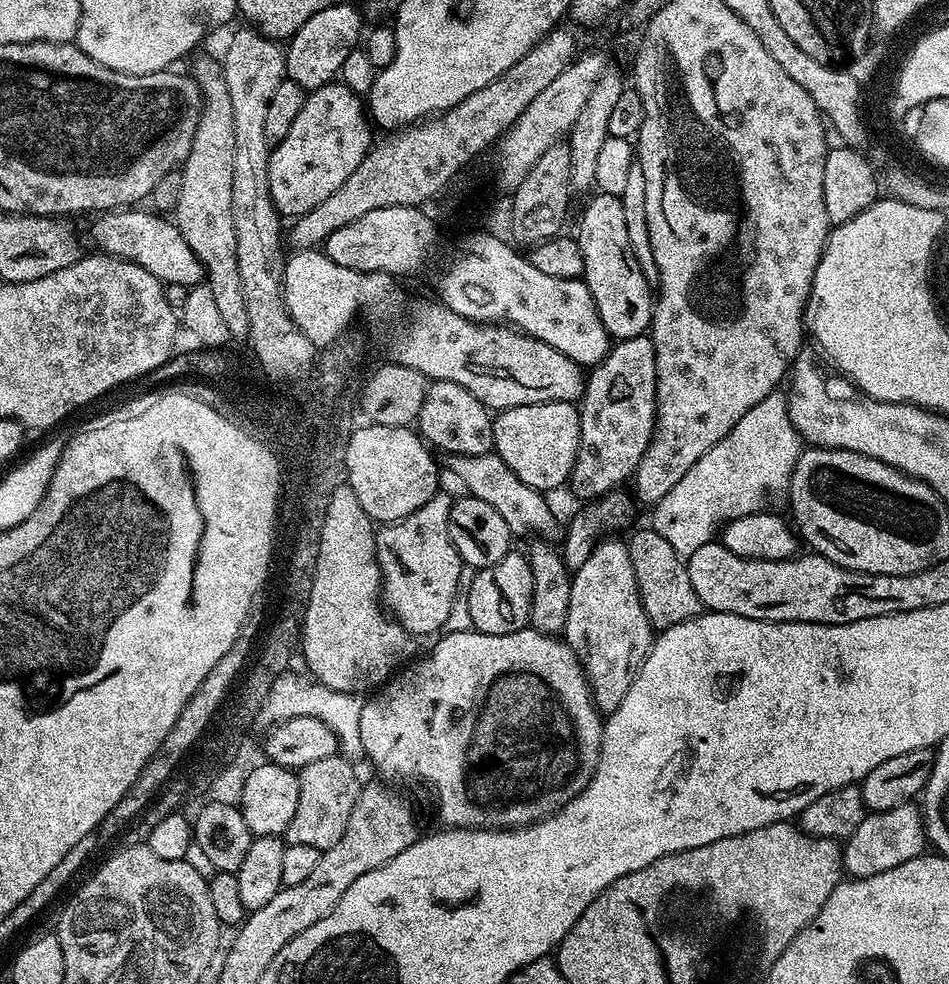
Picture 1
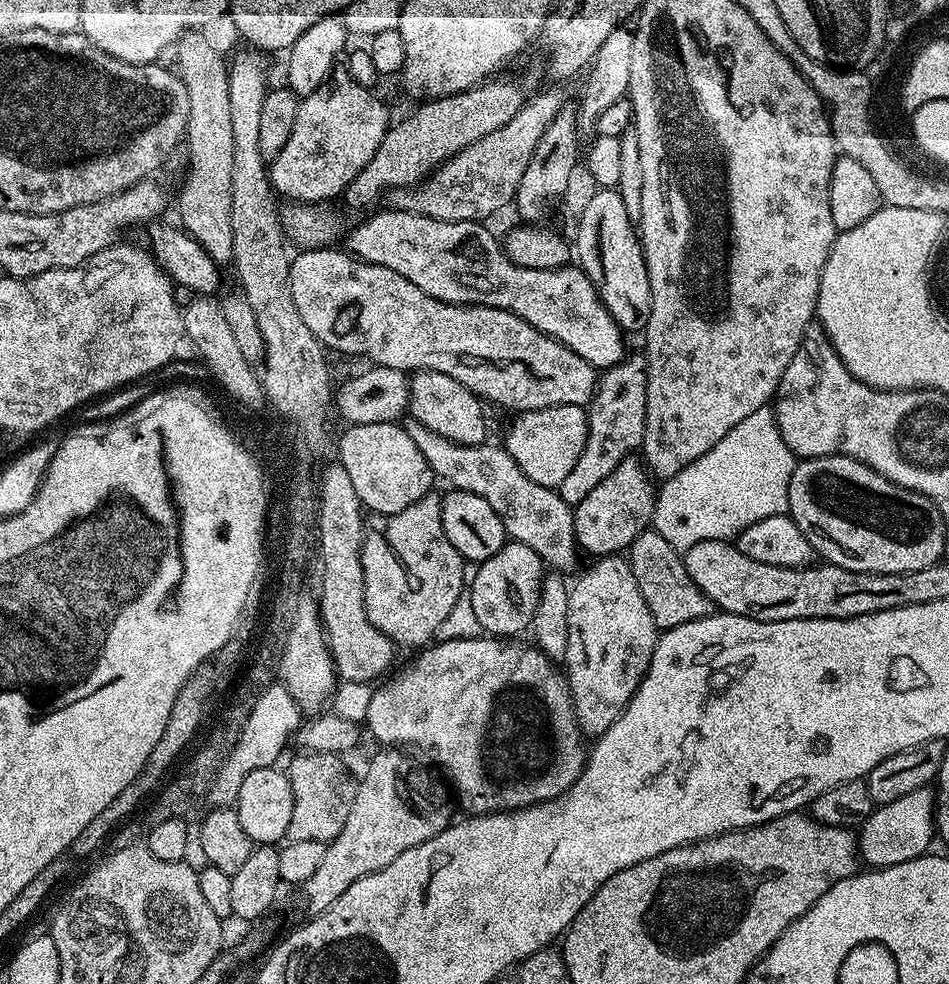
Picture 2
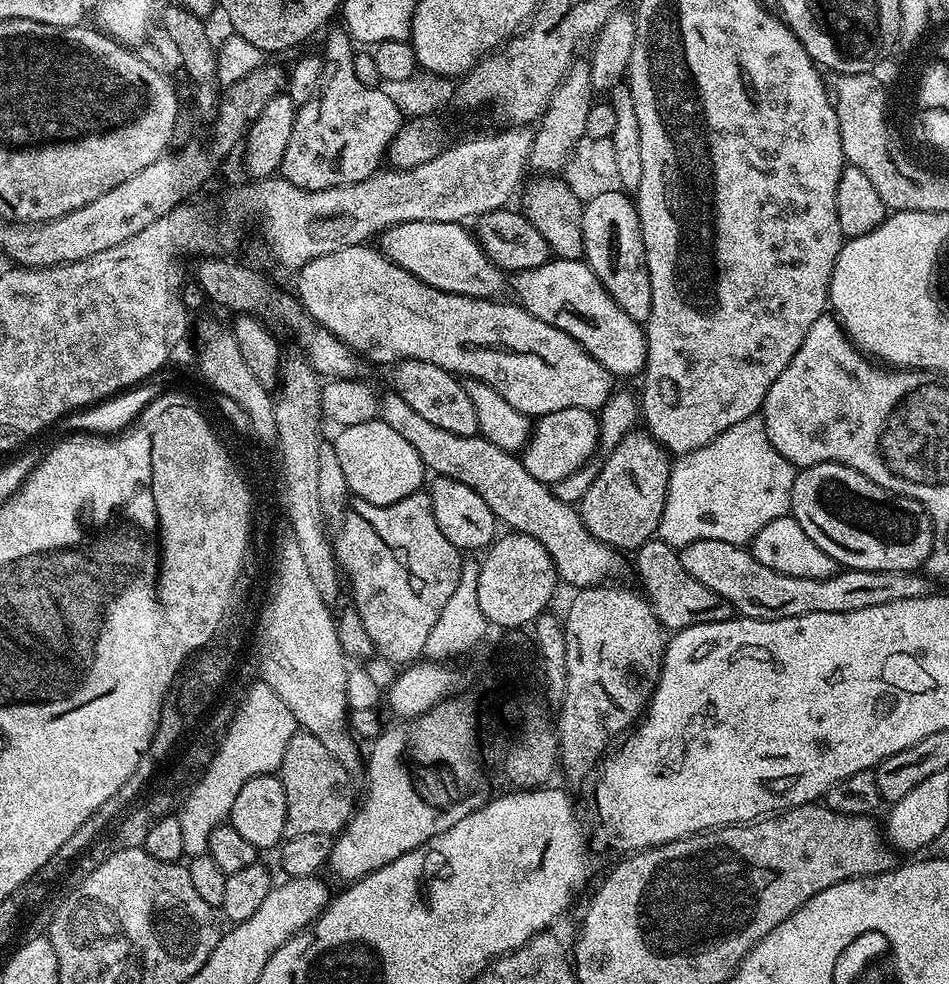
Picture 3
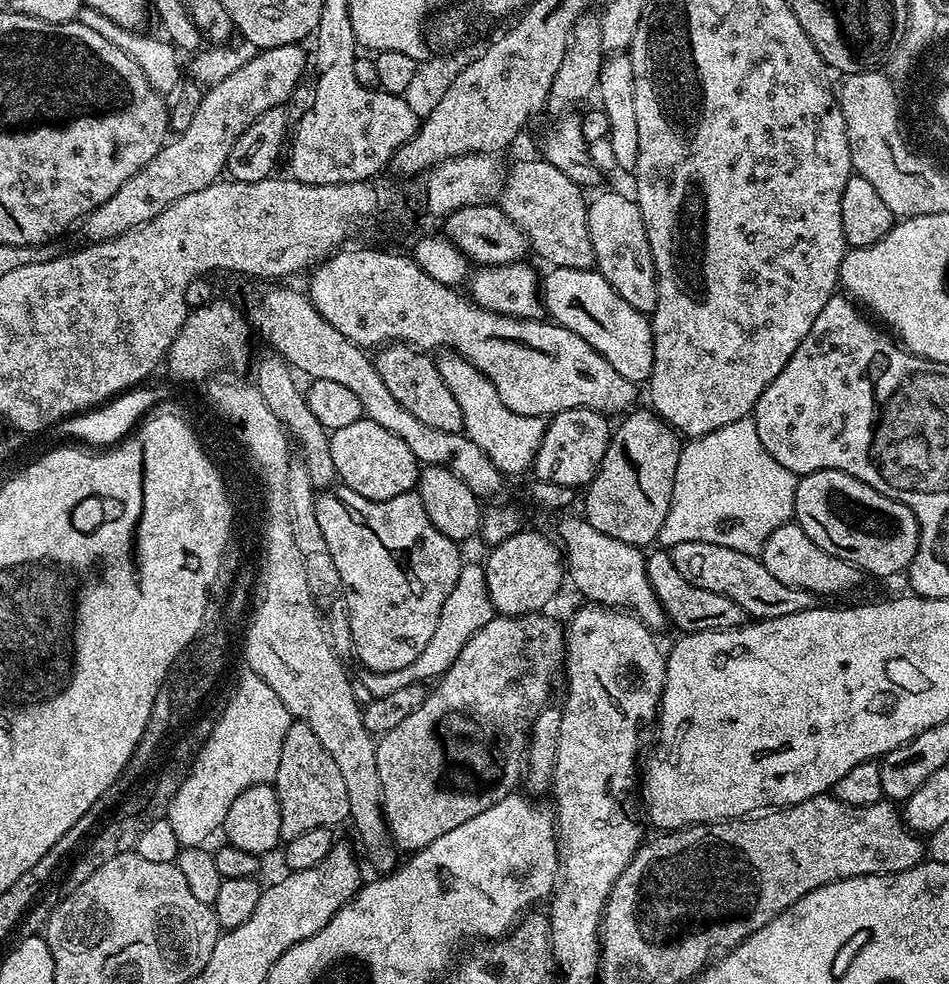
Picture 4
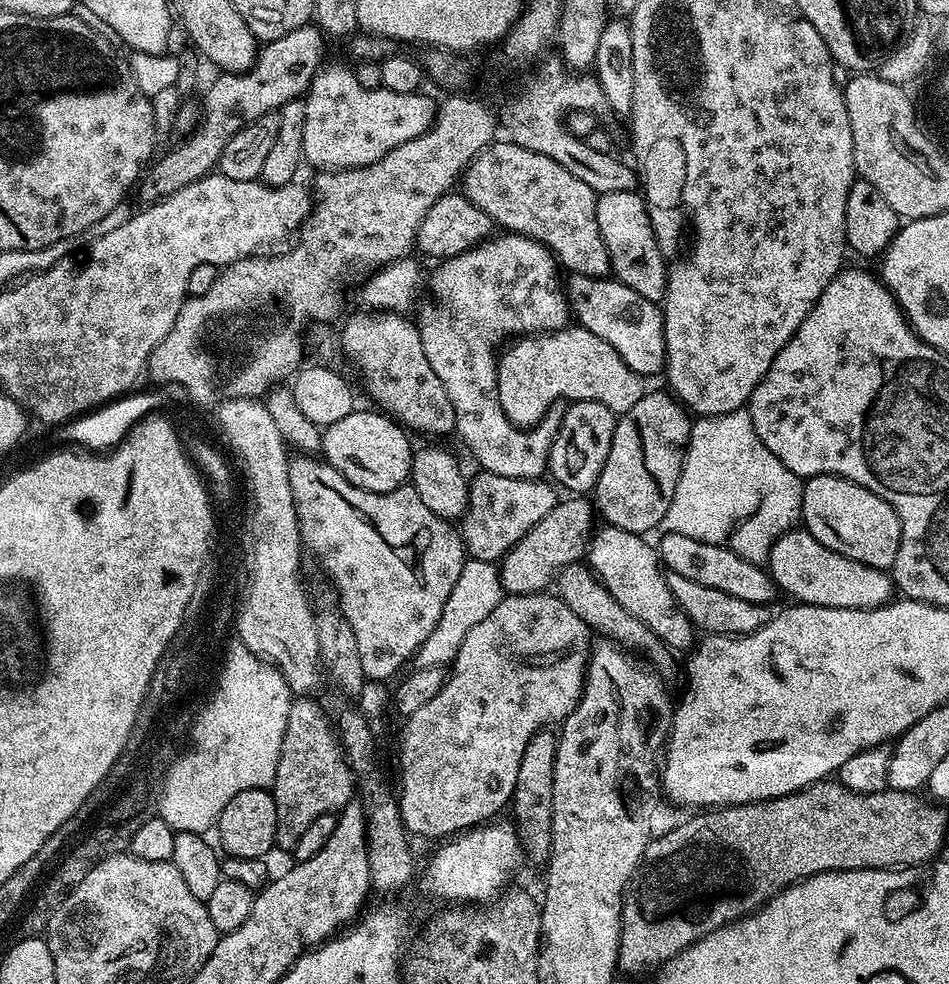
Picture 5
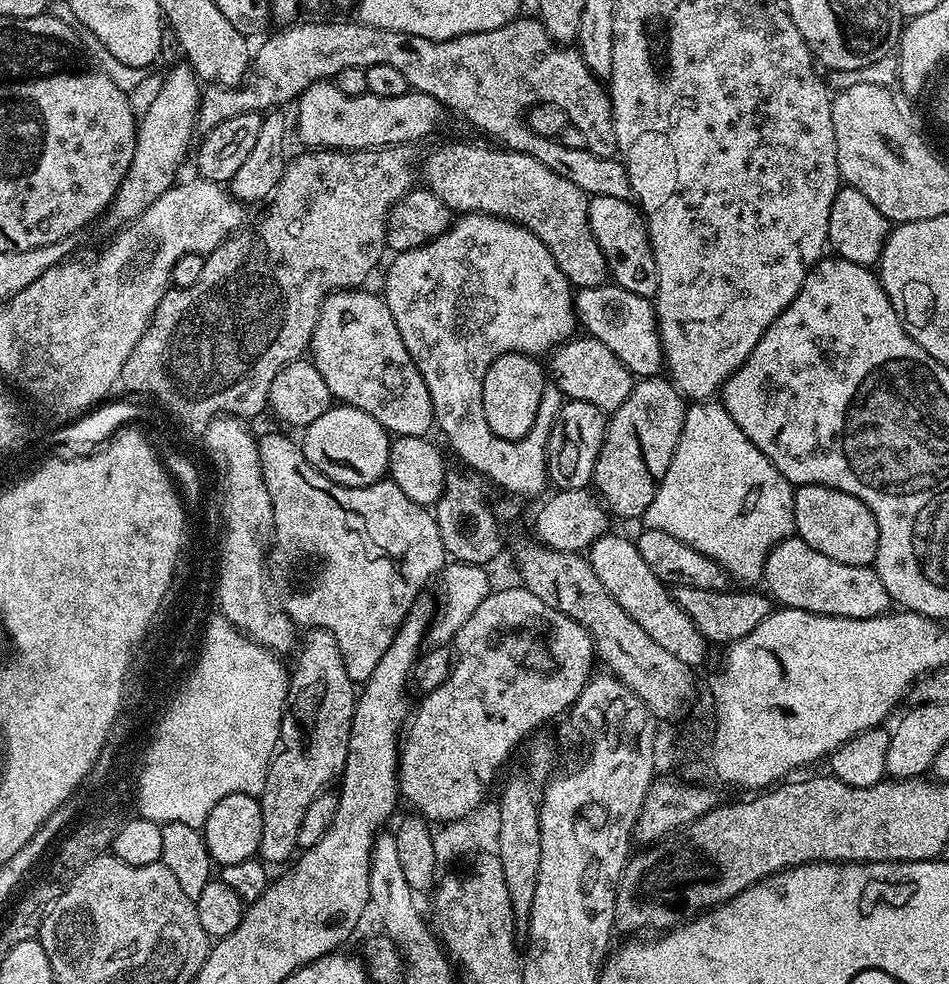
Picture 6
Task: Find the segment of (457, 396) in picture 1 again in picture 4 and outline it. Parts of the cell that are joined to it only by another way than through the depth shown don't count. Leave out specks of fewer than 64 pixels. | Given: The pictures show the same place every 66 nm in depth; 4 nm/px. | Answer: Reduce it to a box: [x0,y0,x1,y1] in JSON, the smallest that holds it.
[374,343,463,432]

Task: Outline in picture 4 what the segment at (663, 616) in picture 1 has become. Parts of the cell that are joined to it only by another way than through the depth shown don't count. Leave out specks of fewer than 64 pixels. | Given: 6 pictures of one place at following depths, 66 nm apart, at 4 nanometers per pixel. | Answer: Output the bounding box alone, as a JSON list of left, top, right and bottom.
[646,550,746,634]

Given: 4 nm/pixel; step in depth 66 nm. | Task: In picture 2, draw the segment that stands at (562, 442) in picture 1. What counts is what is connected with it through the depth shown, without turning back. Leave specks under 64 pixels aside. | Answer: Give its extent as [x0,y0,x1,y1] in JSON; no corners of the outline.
[502,404,588,489]

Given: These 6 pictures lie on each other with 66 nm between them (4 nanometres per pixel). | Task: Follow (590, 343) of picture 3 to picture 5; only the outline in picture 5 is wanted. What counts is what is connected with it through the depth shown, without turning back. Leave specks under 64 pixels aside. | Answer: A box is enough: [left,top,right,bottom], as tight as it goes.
[566,274,664,378]

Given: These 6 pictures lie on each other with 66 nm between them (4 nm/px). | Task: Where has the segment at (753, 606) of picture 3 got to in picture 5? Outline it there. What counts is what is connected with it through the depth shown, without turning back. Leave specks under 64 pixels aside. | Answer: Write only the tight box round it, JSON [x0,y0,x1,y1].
[658,534,778,605]

